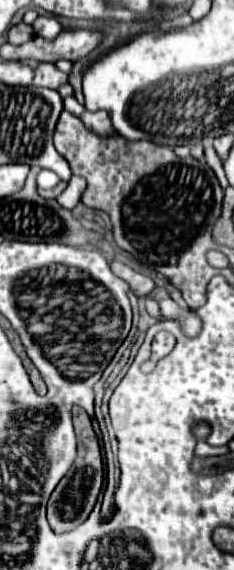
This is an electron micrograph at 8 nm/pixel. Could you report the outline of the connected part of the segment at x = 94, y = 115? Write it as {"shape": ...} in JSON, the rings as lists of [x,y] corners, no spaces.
{"shape":[[[99,110],[99,112],[85,112],[85,114],[81,116],[81,120],[83,120],[83,124],[85,124],[91,132],[95,132],[97,136],[117,134],[115,128],[113,128],[113,124],[111,124],[109,114],[103,112],[103,110]]]}

